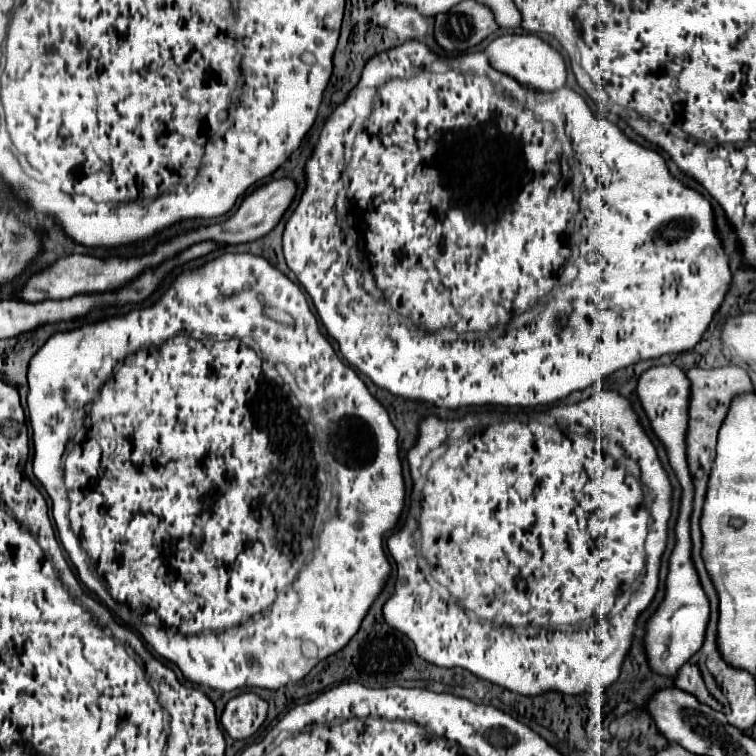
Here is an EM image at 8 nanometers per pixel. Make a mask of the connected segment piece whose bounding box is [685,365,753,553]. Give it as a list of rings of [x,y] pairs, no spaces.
[[[729,365],[729,367],[719,367],[719,369],[691,369],[687,371],[687,377],[691,381],[691,399],[689,399],[689,425],[687,425],[687,465],[689,473],[693,477],[695,485],[695,497],[693,497],[693,513],[691,513],[691,543],[693,549],[699,553],[701,549],[701,533],[699,533],[699,517],[701,517],[701,501],[705,497],[705,485],[709,479],[709,469],[715,457],[715,439],[717,431],[721,427],[721,421],[727,415],[729,401],[735,393],[741,391],[753,391],[751,379],[745,369]]]

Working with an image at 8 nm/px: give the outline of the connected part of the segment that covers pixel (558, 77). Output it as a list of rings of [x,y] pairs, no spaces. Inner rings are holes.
[[[511,33],[511,35],[501,35],[497,37],[487,49],[489,61],[495,69],[515,77],[519,83],[529,85],[531,89],[539,91],[555,91],[565,85],[567,81],[567,65],[563,55],[551,47],[547,41],[533,33]]]

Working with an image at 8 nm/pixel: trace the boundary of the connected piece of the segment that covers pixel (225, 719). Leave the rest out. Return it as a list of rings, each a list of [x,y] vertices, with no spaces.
[[[241,693],[233,697],[221,715],[221,725],[231,739],[251,737],[267,717],[267,701],[255,693]]]

